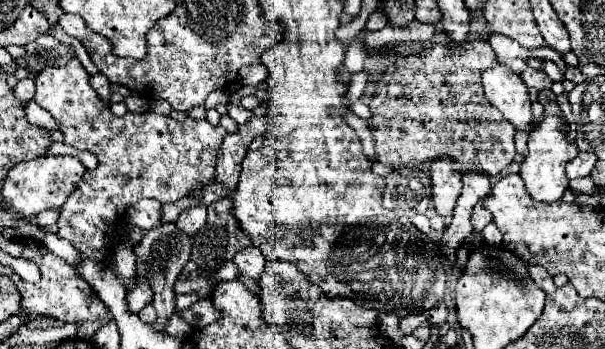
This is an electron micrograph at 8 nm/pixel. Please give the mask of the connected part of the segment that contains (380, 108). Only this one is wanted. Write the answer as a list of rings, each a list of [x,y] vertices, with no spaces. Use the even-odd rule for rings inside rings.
[[[473,40],[473,42],[447,42],[447,44],[433,44],[417,54],[399,58],[389,70],[377,78],[377,88],[373,92],[369,112],[371,112],[371,126],[375,128],[375,156],[379,162],[389,164],[393,168],[407,166],[419,168],[421,164],[451,158],[457,166],[459,174],[479,172],[487,176],[497,176],[505,166],[513,162],[515,156],[515,130],[505,120],[505,116],[491,106],[491,102],[483,94],[481,74],[483,70],[493,68],[497,64],[495,52],[489,42]]]

